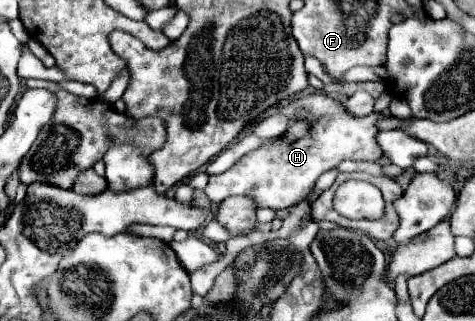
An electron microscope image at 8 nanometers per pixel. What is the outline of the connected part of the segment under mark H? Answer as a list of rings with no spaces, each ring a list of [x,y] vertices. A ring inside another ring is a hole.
[[[322,92],[294,100],[284,106],[282,114],[290,116],[292,122],[278,140],[242,156],[230,170],[210,176],[204,192],[212,202],[222,202],[230,196],[250,196],[252,200],[258,200],[258,208],[292,208],[294,204],[306,200],[318,176],[330,168],[336,168],[338,162],[378,160],[382,156],[382,150],[376,144],[376,120],[382,118],[382,114],[372,112],[370,116],[354,118],[340,102]],[[298,108],[306,108],[310,116],[300,120],[296,116]]]

